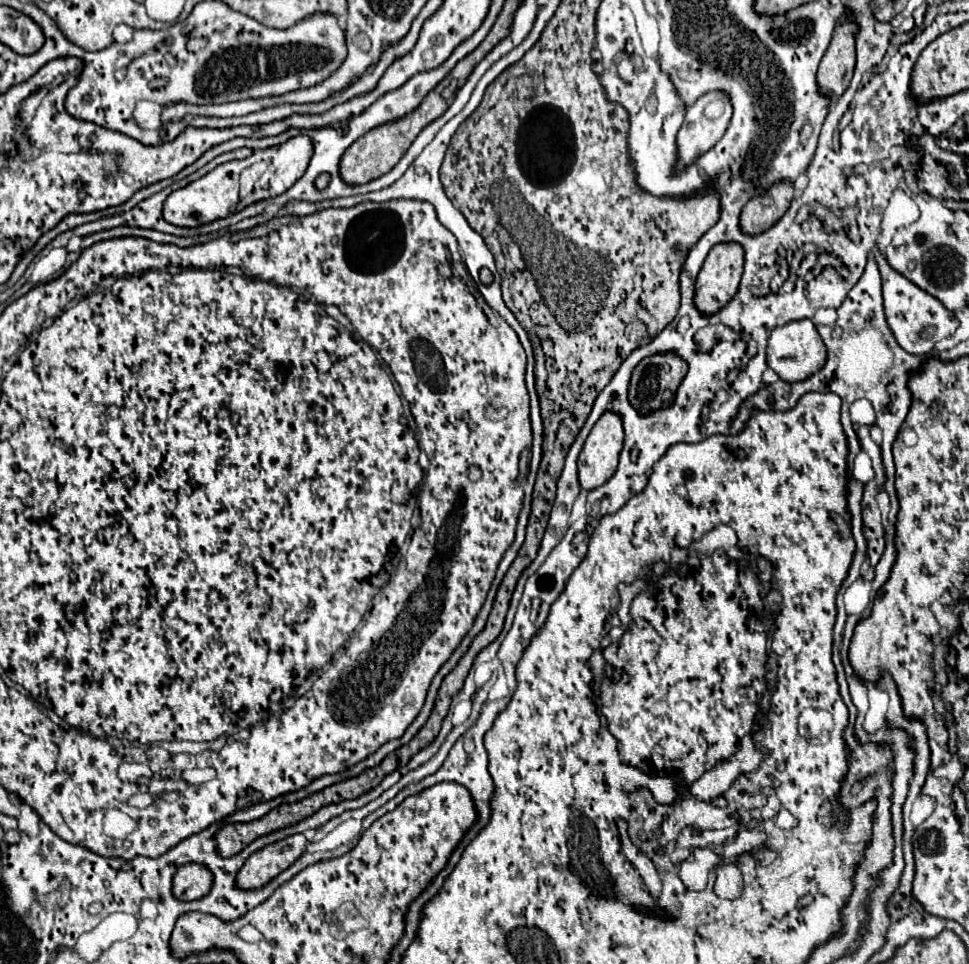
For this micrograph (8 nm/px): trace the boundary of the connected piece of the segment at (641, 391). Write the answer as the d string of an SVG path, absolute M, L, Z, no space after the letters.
M651 355L633 369L629 403L645 417L663 407L663 393L675 393L685 375L687 363L677 355Z

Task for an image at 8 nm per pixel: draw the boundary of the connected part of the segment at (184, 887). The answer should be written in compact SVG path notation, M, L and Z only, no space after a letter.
M187 863L179 867L173 877L173 895L179 901L195 901L207 895L211 889L211 873L197 863Z

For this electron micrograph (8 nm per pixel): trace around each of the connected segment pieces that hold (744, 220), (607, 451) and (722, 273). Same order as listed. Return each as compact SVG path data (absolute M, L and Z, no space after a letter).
M777 183L765 195L753 197L741 211L739 227L745 235L759 235L775 225L793 199L793 185L791 183Z
M603 415L591 429L583 451L579 453L579 483L581 489L591 491L601 487L615 475L617 459L623 449L623 425L617 415Z
M735 243L715 245L695 281L693 303L703 315L715 315L737 293L743 273L743 249Z

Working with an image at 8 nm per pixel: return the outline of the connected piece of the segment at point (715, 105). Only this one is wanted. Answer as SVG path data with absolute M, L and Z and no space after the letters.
M711 91L703 97L699 97L685 115L683 127L677 133L677 163L675 169L683 171L685 167L693 165L701 155L705 155L711 147L715 147L715 143L723 137L727 125L731 119L731 103L727 99L727 95L719 93L719 91Z

